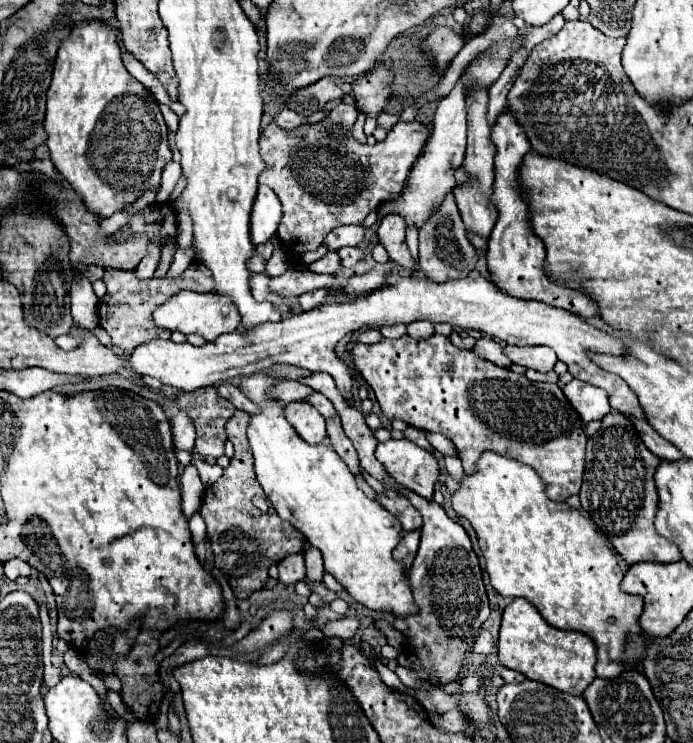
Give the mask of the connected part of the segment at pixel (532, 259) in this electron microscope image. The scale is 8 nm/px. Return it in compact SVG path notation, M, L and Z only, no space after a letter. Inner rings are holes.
M505 109L493 127L491 139L497 145L497 155L495 155L495 187L491 201L499 209L499 219L493 227L493 233L489 237L489 251L487 251L487 267L491 273L491 281L497 285L499 291L507 291L507 295L517 297L517 299L535 299L559 309L565 309L569 313L575 313L583 319L595 317L597 315L597 305L583 293L583 291L573 291L561 285L555 285L547 279L543 273L543 261L545 261L545 247L543 241L535 237L529 225L529 209L527 203L521 199L519 193L519 183L517 183L517 169L525 157L525 153L531 149L527 143L525 131L519 127L517 119L509 109Z

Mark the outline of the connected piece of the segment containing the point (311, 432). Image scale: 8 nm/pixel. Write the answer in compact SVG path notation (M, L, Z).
M303 401L289 403L283 415L291 423L291 427L297 431L297 435L309 445L317 445L327 437L323 415L309 403L303 403Z

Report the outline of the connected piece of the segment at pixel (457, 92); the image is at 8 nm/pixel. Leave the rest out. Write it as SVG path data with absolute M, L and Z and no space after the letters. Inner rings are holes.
M457 83L451 95L439 101L439 107L433 117L433 127L435 133L429 137L423 155L419 155L417 163L411 169L407 189L403 195L391 203L383 203L378 211L378 220L390 213L397 213L405 219L407 227L417 227L421 229L423 223L437 211L437 207L443 203L445 195L453 191L457 185L455 181L455 171L463 165L463 155L465 155L465 139L467 139L467 111L465 111L465 99L467 99L467 85Z

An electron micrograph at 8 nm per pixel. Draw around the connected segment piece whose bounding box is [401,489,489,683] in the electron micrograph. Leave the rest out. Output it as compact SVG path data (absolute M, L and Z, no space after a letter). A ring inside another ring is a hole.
M401 489L411 505L421 513L421 547L409 569L409 583L421 613L407 617L409 651L415 653L423 667L431 673L435 669L441 683L457 681L461 673L461 659L473 651L477 625L483 625L489 617L489 601L481 577L479 559L471 547L467 531L447 517L445 509L435 501L427 501L413 491Z

